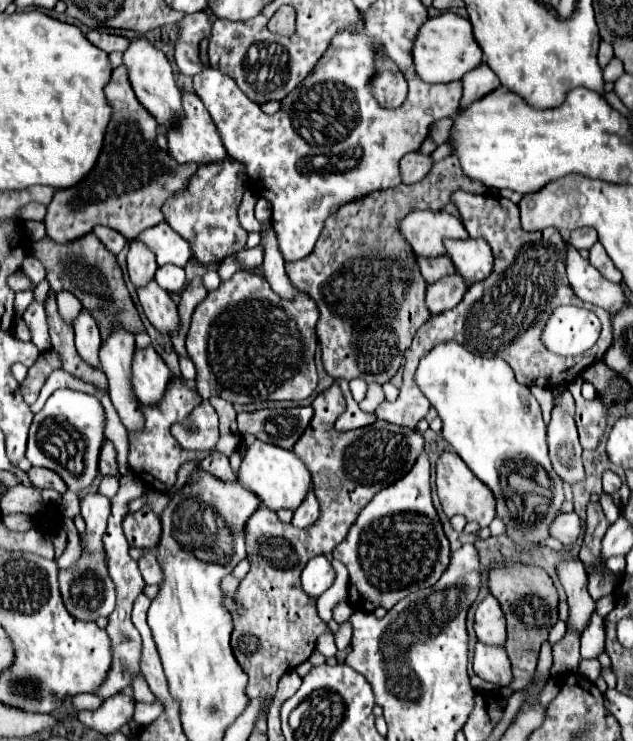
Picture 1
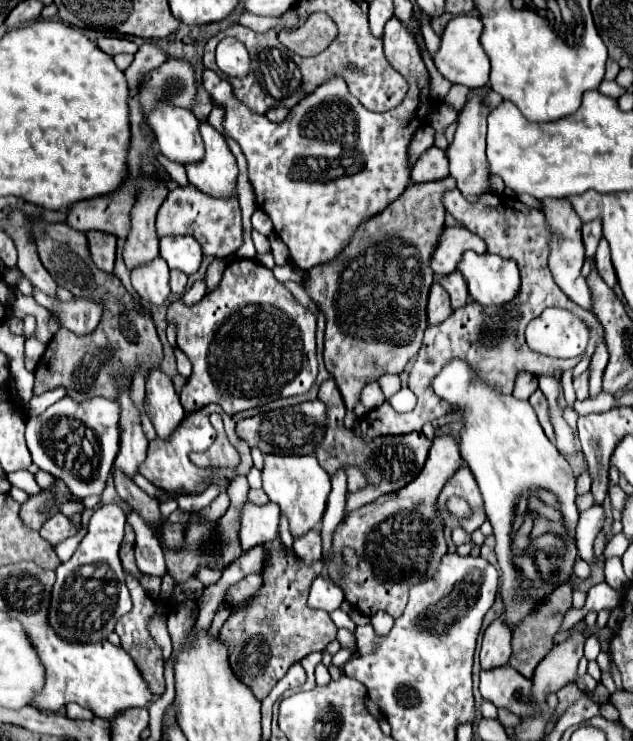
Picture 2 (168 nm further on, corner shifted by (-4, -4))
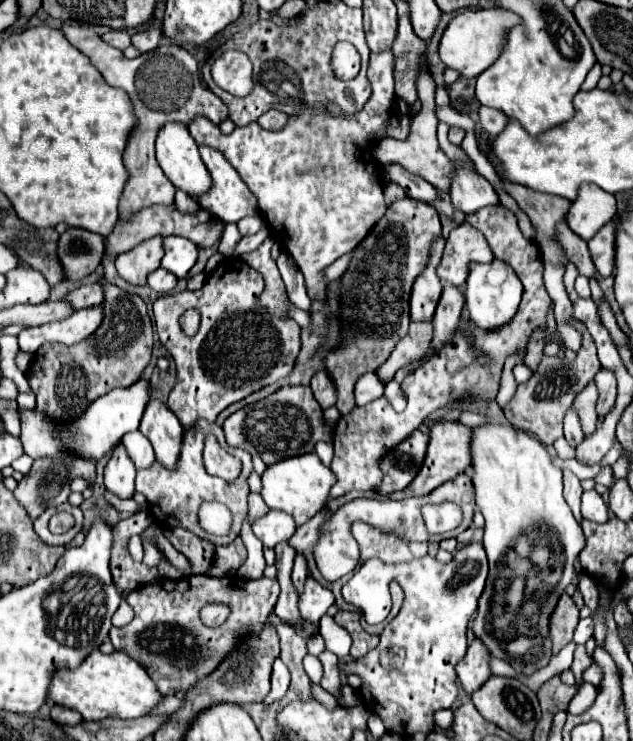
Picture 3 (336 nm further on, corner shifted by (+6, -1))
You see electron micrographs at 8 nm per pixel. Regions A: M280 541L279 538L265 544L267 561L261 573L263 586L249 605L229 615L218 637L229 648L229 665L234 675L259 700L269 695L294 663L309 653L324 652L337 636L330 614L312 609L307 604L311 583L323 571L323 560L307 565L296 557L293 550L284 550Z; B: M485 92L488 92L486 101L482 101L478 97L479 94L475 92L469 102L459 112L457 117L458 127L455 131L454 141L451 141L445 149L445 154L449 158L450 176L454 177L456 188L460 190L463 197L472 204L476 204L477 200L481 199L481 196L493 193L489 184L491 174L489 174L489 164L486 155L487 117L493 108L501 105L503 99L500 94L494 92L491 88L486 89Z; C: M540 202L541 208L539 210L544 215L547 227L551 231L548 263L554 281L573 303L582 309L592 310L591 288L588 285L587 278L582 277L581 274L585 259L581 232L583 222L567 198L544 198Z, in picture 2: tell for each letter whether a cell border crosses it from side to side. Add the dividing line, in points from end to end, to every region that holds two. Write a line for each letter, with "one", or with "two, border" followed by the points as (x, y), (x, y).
A: one
B: one
C: one

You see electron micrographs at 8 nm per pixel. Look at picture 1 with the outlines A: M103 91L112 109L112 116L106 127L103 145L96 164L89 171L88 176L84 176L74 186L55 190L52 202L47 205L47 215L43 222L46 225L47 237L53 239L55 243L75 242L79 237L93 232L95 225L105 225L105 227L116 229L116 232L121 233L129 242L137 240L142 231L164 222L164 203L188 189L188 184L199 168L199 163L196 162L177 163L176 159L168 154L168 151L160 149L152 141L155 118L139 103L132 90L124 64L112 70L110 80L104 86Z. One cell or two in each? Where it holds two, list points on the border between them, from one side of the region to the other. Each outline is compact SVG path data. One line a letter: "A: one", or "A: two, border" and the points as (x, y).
A: one

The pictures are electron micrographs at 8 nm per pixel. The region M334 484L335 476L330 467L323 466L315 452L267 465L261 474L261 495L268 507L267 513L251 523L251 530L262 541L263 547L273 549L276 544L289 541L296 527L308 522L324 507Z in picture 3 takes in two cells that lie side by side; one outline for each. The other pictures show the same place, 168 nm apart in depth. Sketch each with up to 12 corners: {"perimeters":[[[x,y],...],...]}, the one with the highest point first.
{"perimeters":[[[312,452],[267,465],[261,495],[299,527],[334,484]],[[268,508],[251,530],[263,547],[289,541],[296,523],[286,512]]]}

